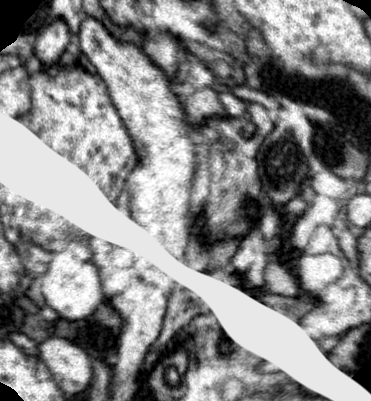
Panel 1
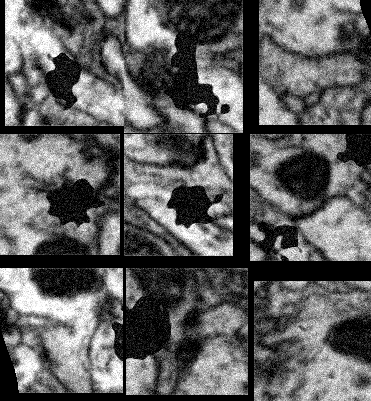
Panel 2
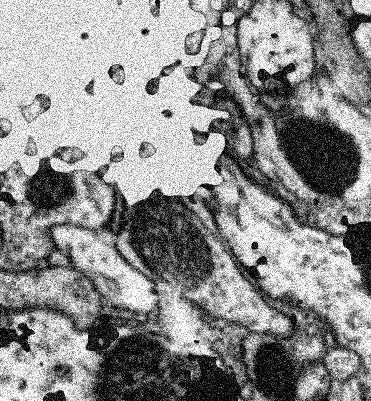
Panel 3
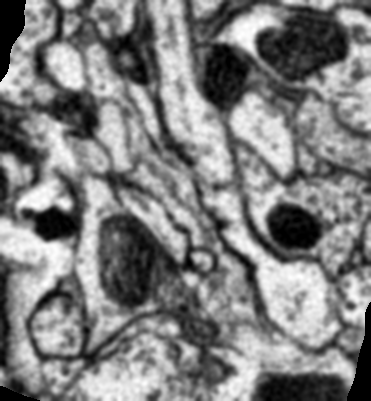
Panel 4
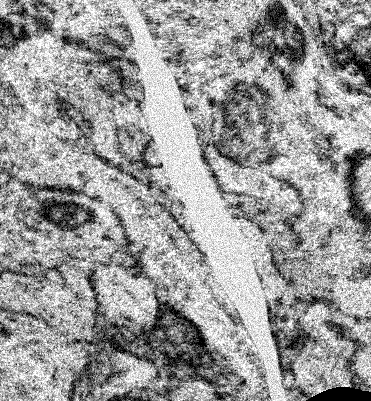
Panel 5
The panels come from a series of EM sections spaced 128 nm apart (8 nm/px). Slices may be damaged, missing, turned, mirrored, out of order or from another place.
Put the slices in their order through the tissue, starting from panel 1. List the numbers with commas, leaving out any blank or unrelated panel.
1, 5, 4, 2, 3

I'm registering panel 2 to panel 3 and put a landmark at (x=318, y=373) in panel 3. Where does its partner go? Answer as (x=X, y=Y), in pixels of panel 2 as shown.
(x=32, y=43)

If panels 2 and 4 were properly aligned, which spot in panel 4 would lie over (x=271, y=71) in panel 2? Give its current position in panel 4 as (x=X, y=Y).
(x=306, y=130)

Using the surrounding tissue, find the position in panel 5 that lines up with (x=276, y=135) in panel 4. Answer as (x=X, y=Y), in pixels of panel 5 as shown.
(x=101, y=289)

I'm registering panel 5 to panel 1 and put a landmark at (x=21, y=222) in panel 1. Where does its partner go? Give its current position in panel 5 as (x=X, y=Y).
(x=56, y=274)

